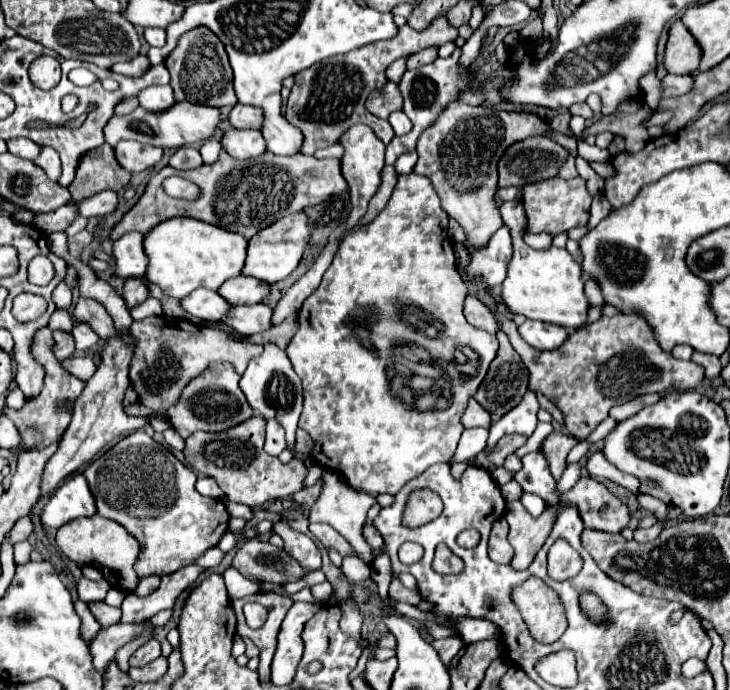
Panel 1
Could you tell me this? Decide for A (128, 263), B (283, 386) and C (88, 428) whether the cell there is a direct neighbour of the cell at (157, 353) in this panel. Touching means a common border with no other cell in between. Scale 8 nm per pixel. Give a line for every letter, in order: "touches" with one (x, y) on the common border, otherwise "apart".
A: apart
B: touches (251, 359)
C: touches (133, 351)

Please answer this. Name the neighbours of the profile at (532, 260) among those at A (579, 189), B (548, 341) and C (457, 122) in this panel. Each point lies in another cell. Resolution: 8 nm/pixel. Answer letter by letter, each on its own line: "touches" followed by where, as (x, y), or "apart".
A: touches (525, 214)
B: touches (550, 323)
C: touches (500, 216)

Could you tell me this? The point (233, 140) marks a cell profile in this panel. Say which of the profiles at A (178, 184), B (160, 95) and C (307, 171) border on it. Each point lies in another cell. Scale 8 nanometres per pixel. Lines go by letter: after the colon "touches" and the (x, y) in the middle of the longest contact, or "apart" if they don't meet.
A: apart
B: apart
C: touches (240, 158)

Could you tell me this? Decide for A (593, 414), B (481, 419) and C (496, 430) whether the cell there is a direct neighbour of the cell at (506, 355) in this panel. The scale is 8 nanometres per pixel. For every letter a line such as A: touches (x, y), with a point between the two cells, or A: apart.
A: touches (518, 355)
B: touches (484, 408)
C: touches (513, 407)

